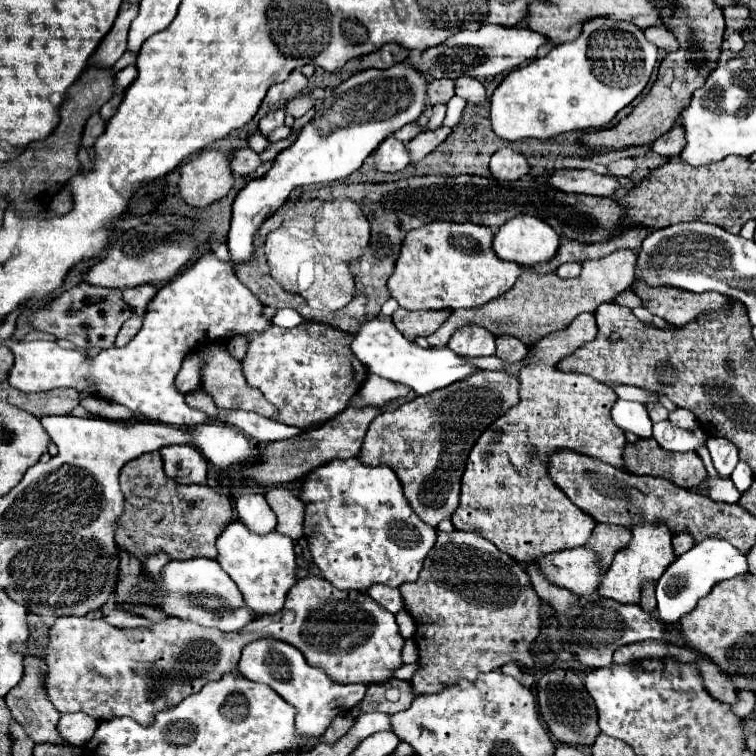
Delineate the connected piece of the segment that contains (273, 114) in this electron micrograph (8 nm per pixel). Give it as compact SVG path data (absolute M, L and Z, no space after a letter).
M277 109L277 111L269 111L261 121L259 121L259 131L263 137L269 137L269 133L273 133L277 127L281 127L285 121L285 111Z

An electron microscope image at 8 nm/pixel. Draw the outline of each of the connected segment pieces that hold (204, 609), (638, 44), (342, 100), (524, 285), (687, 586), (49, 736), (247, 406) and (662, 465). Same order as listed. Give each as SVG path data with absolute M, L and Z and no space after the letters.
M162 551L146 561L145 568L157 583L160 583L161 570L163 585L157 587L149 575L141 575L141 585L143 585L141 603L157 605L171 617L189 619L205 627L217 627L221 631L241 631L247 623L253 621L253 611L243 603L241 591L235 587L235 581L219 567L217 561L203 559L203 557L179 561L179 563L169 563L170 561L170 557Z
M591 19L581 35L571 41L571 43L563 43L563 45L555 45L549 55L545 57L539 57L535 61L531 61L529 65L523 65L523 67L517 67L513 69L503 81L501 85L495 89L493 97L491 97L491 125L493 125L493 131L497 133L497 137L505 139L505 141L519 141L519 139L551 139L551 137L557 137L559 133L567 133L567 131L579 131L579 129L599 129L603 125L607 125L623 107L627 107L643 89L645 85L649 83L649 77L653 73L653 67L655 67L655 61L657 61L657 47L651 45L645 37L643 37L643 31L631 23L625 23L625 21L615 21L615 19Z
M397 63L389 69L367 69L351 75L335 87L323 103L315 107L315 117L301 129L297 141L283 149L269 173L249 181L233 203L233 221L227 239L233 265L253 259L253 237L259 227L271 217L289 197L295 187L313 183L331 183L347 179L363 161L379 147L383 139L393 135L407 123L413 123L425 111L429 79L411 63Z
M631 249L615 251L607 257L587 261L583 263L581 275L573 279L561 279L555 273L539 275L531 269L523 269L519 275L515 287L507 291L507 295L501 295L499 299L475 307L475 309L459 309L453 311L451 317L433 333L427 337L429 347L443 347L449 343L451 335L467 325L479 325L497 335L513 335L519 337L527 347L533 347L539 339L545 335L565 329L577 315L581 313L593 313L601 303L613 303L619 293L623 293L627 287L633 285L633 267L635 267L637 255Z
M719 537L701 539L689 551L679 555L657 581L655 595L657 595L657 611L661 621L665 623L679 621L685 613L689 613L697 605L697 599L705 597L711 591L713 585L743 573L747 573L747 557L731 543L727 543L727 539L719 539Z
M29 641L27 643L27 651L25 651L25 677L21 679L21 683L7 695L7 705L9 705L9 709L11 709L11 715L13 715L13 719L17 719L21 725L23 725L23 729L25 729L25 733L39 745L39 743L61 743L61 745L65 745L65 747L71 747L71 749L75 749L75 751L81 751L81 747L73 747L73 745L69 745L61 735L59 735L59 731L57 731L57 723L59 723L59 711L51 705L51 701L47 699L47 693L45 693L45 689L41 687L41 681L39 681L39 659L35 659L33 657L33 647L35 647L35 643L33 641Z
M211 343L207 345L203 351L199 351L199 355L205 359L205 367L203 367L203 391L207 391L217 407L223 409L245 409L245 411L255 411L261 413L265 417L271 417L277 409L261 395L261 391L253 389L247 385L243 371L241 371L241 363L237 359L231 359L231 355L227 353L225 345L219 343Z
M653 437L639 439L637 443L627 443L623 459L629 473L665 477L685 489L699 487L707 479L705 465L695 451L663 451L663 447L659 447Z

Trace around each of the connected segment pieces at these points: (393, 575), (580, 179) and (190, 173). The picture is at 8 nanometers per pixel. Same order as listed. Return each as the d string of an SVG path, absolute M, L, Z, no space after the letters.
M335 459L315 471L311 471L303 483L303 491L301 491L301 499L305 501L305 537L307 537L307 543L309 543L309 549L311 549L311 555L313 555L313 563L319 567L319 571L323 573L323 577L337 589L343 589L343 591L349 591L349 589L357 589L357 591L367 591L373 583L383 583L383 585L389 585L389 587L399 587L401 583L405 581L415 581L419 577L419 571L423 569L423 561L429 553L429 549L433 547L435 539L437 539L437 529L433 529L431 525L423 523L411 509L411 505L407 503L405 495L403 495L403 489L401 489L401 483L397 479L397 475L393 473L393 469L389 469L387 465L377 465L377 467L367 467L363 465L359 459Z
M559 169L549 177L555 189L565 193L583 193L597 197L613 197L613 193L621 187L619 179L613 175L597 175L593 171L571 171Z
M209 149L181 165L179 193L185 203L205 207L229 193L233 187L233 173L229 167L233 149Z

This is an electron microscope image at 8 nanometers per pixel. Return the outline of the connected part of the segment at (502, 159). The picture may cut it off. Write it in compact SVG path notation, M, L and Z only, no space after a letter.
M499 149L491 157L491 175L499 181L517 181L529 175L527 159L513 149Z

